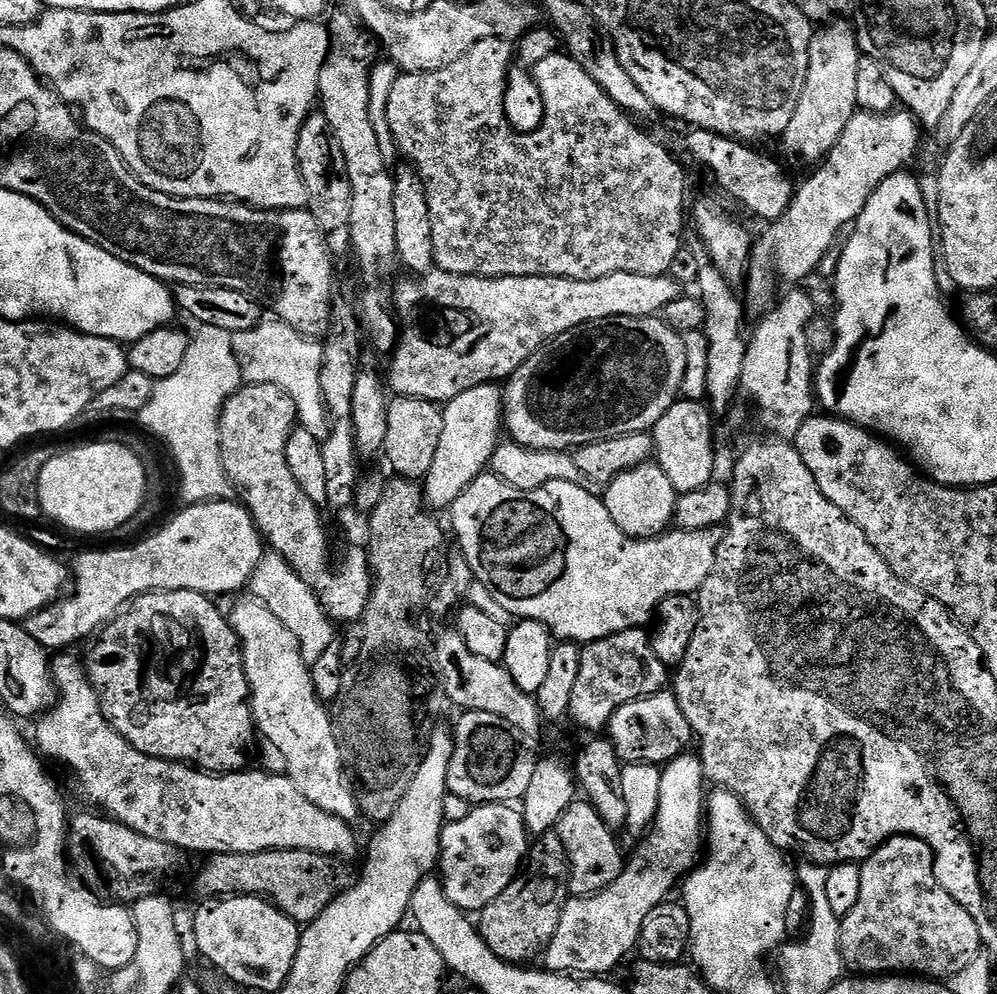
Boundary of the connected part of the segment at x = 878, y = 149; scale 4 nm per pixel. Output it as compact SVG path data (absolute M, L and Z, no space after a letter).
M860 110L846 122L846 130L842 130L838 142L817 167L821 168L801 188L799 185L795 189L788 212L781 220L771 221L753 243L743 285L743 295L751 311L752 308L757 314L772 311L778 299L776 272L788 286L796 286L823 262L836 235L858 219L874 190L886 178L908 166L918 148L920 135L918 123L907 110L884 114Z

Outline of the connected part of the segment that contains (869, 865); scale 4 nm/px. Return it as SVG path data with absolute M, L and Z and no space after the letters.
M894 836L860 864L862 890L858 903L840 922L840 953L852 974L915 974L920 978L951 978L981 955L978 926L936 880L935 854L916 836Z

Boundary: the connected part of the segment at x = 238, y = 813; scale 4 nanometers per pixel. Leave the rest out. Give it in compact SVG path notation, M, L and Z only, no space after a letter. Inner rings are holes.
M72 654L51 657L54 703L35 721L34 744L41 757L49 756L72 771L81 794L90 803L97 804L92 806L103 815L130 826L130 830L138 830L138 834L146 834L146 838L158 838L158 842L166 842L184 854L258 854L274 850L306 850L314 854L338 856L345 862L351 861L351 856L356 852L356 832L352 829L355 827L349 821L314 806L314 802L310 802L310 798L298 790L288 775L276 775L265 770L213 774L195 766L174 760L159 760L134 750L134 746L130 746L130 742L126 742L126 738L122 738L122 734L118 734L118 730L114 730L105 718L83 663L68 655Z

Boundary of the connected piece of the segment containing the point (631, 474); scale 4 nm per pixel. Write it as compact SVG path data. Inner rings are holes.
M655 462L639 464L637 468L615 476L603 489L602 499L606 510L610 510L610 518L614 518L614 526L618 526L618 530L622 530L622 534L631 540L663 536L673 527L676 519L678 493L670 483L670 478L666 478L664 471Z

